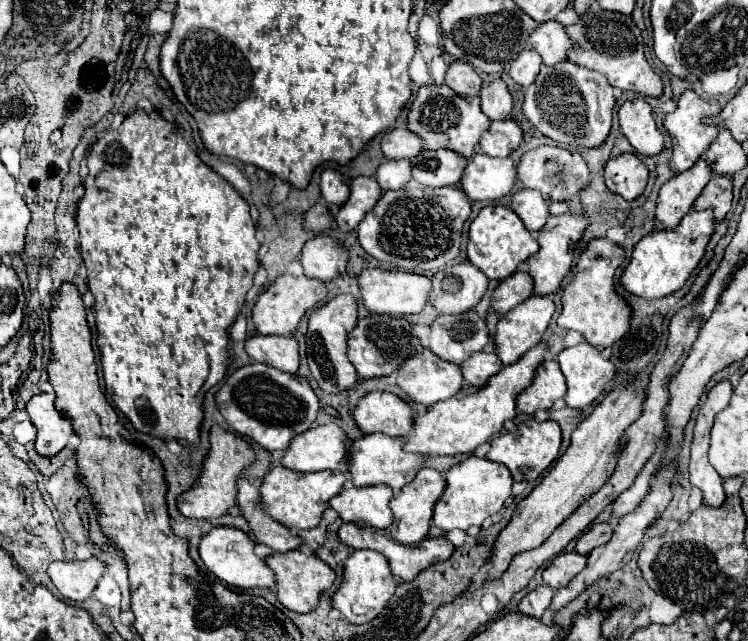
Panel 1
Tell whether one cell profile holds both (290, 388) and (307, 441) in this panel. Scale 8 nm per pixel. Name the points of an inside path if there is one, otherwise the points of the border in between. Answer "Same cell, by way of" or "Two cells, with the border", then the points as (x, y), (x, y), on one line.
Two cells, with the border (284, 450), (290, 445), (290, 440), (294, 436), (308, 431), (308, 428), (316, 424)

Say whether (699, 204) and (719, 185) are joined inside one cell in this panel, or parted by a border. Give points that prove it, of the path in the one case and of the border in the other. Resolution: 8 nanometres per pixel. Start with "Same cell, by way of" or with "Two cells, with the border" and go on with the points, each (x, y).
Same cell, by way of (708, 195)

